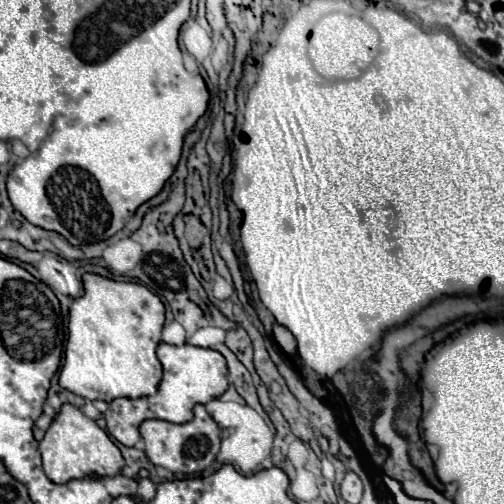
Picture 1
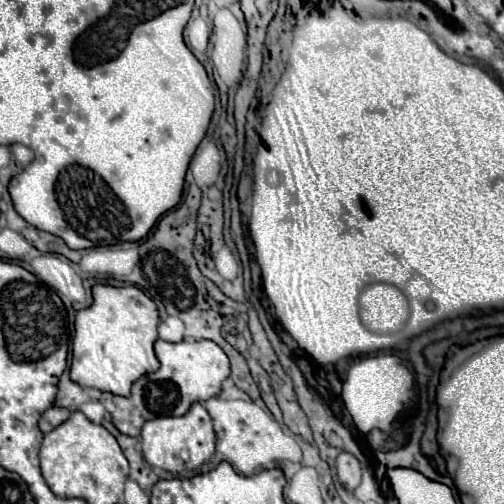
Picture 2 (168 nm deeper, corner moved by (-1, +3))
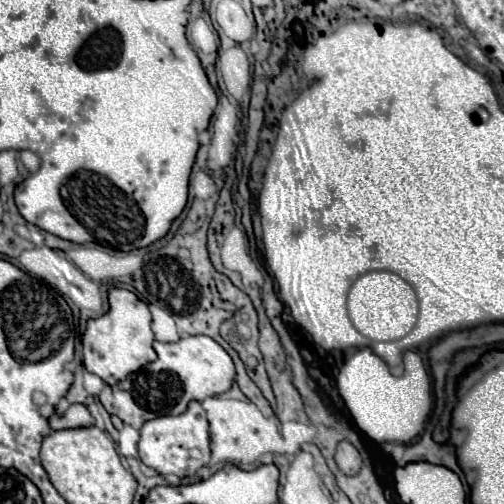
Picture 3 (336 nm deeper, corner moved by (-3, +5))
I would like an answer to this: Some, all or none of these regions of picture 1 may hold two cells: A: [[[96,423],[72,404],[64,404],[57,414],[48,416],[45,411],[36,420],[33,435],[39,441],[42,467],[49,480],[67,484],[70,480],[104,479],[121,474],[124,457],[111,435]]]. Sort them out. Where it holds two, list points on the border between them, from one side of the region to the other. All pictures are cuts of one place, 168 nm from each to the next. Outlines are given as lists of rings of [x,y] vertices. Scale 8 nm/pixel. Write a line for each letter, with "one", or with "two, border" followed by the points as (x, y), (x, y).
A: two, border (54, 414), (47, 428), (40, 441)

